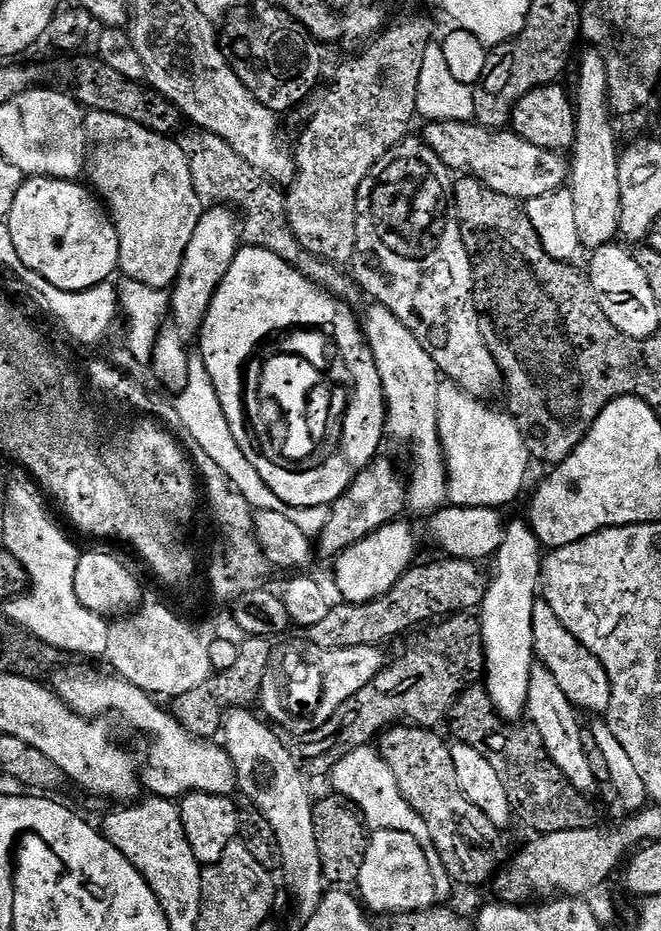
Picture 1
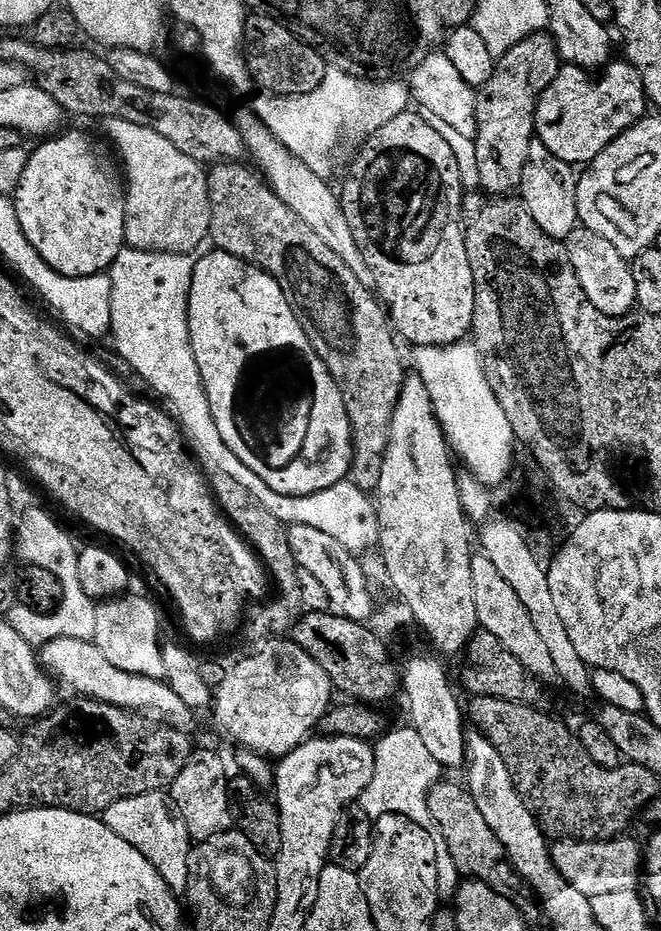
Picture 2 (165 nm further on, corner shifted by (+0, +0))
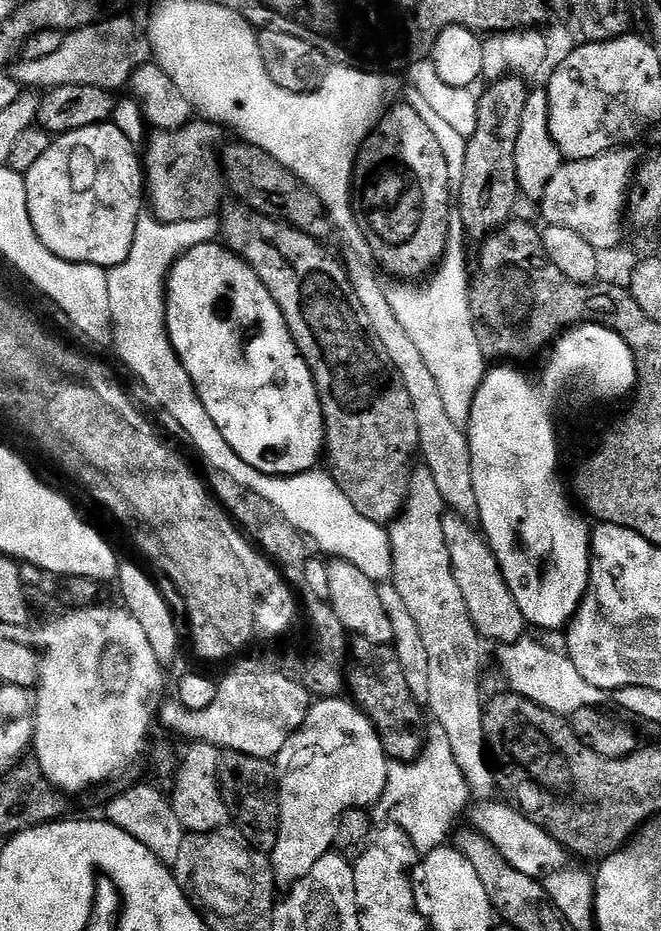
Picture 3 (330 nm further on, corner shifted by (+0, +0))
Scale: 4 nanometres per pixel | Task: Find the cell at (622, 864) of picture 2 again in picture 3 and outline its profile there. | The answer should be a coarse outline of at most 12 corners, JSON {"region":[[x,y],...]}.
{"region":[[477,803],[470,824],[527,876],[570,853],[511,803]]}

